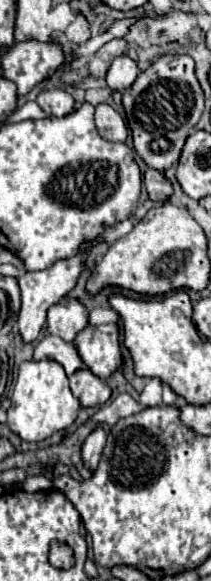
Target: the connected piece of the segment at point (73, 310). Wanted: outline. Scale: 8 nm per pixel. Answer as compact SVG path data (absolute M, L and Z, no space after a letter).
M64 297L60 303L48 309L48 333L58 335L72 343L76 335L88 325L88 309L78 301Z

